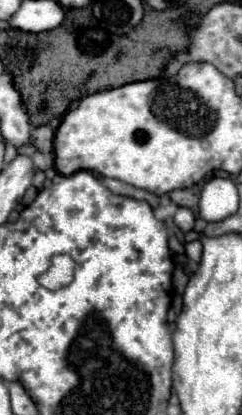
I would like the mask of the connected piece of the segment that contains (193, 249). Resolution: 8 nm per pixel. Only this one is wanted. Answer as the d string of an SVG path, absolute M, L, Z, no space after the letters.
M199 240L185 245L185 255L195 263L199 263L202 256L202 244Z

